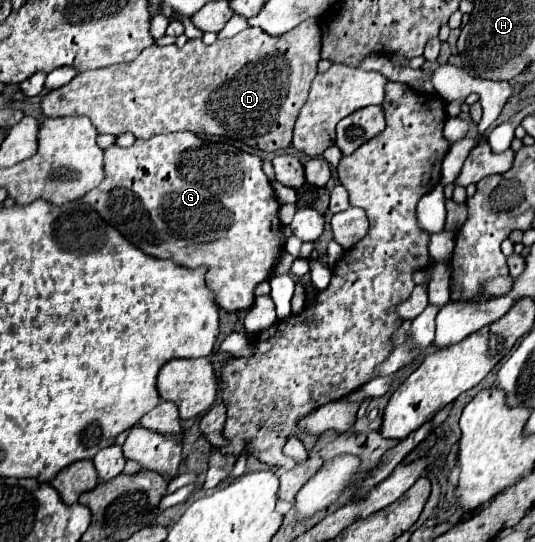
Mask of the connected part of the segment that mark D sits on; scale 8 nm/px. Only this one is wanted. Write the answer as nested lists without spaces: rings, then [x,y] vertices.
[[[307,18],[287,34],[277,37],[269,36],[258,27],[248,27],[233,38],[217,40],[211,46],[201,40],[189,40],[183,48],[177,48],[175,44],[151,44],[133,62],[79,72],[69,84],[51,90],[43,98],[41,108],[47,118],[87,116],[99,134],[119,136],[123,132],[133,132],[135,138],[149,140],[157,134],[189,130],[195,134],[235,138],[251,148],[275,152],[291,144],[293,124],[309,94],[311,80],[317,74],[319,52],[321,28],[317,18]]]

